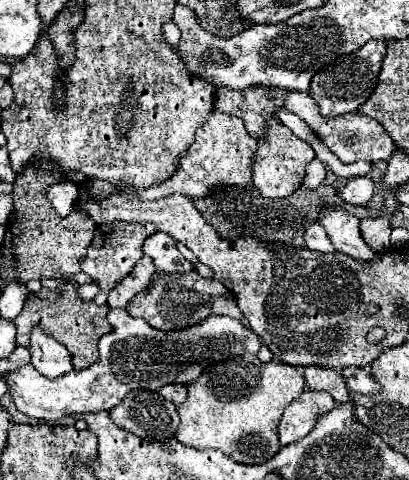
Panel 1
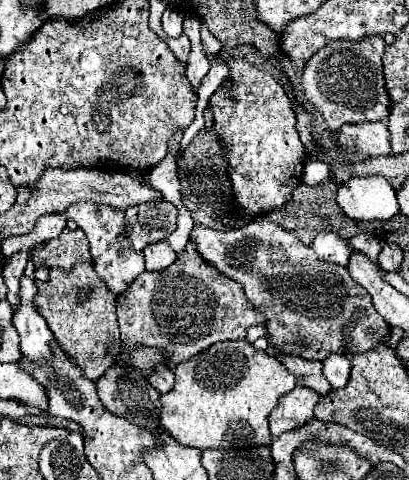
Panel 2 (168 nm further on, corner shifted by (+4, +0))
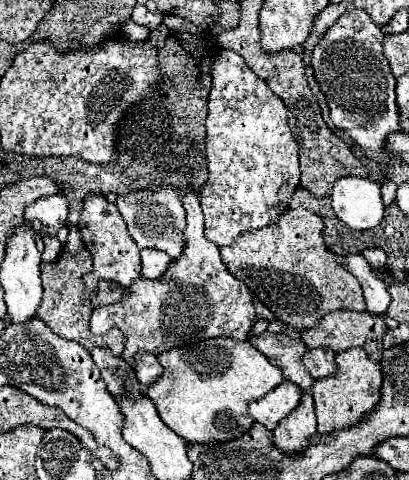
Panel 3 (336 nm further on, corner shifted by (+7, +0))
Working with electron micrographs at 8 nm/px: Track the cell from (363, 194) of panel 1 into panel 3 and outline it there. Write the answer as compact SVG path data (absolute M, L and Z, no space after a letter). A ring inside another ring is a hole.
M341 177L333 185L331 205L351 229L373 229L383 219L381 185L367 177Z

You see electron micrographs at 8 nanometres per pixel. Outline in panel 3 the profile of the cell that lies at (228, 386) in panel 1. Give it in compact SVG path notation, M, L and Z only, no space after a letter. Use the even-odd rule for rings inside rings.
M229 337L177 347L157 355L157 359L165 371L147 389L147 397L155 403L163 423L189 443L231 441L245 435L255 423L249 417L249 401L265 397L285 381L281 369L267 361L249 341L239 343Z

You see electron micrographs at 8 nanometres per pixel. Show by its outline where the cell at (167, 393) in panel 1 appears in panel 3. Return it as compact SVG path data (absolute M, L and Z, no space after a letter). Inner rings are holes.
M139 353L135 357L133 369L137 371L137 379L145 385L153 385L153 381L157 381L157 377L161 377L161 373L163 373L161 363L151 353Z

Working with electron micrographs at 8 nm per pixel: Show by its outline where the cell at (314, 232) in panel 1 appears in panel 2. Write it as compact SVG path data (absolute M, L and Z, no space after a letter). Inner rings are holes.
M320 233L314 239L312 249L316 251L316 255L322 261L328 261L328 263L334 263L334 265L340 265L340 267L348 267L350 249L348 249L348 243L344 239L340 239L338 235L334 235L334 233Z

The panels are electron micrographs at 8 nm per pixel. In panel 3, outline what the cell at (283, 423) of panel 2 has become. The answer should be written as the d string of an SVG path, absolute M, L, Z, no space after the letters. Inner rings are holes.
M283 381L277 389L253 401L249 405L249 415L267 429L275 429L281 419L285 419L293 409L297 409L303 393L305 391L301 387L293 385L291 381Z

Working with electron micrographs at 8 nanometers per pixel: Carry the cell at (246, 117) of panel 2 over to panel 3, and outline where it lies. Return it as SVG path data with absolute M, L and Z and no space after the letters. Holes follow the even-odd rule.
M221 49L221 53L217 53L217 61L213 61L213 83L207 107L205 151L209 183L201 191L199 201L205 215L205 237L221 247L231 245L233 237L247 229L259 229L275 223L279 215L289 209L291 195L299 187L299 147L287 125L285 103L247 67L245 59L231 49Z

